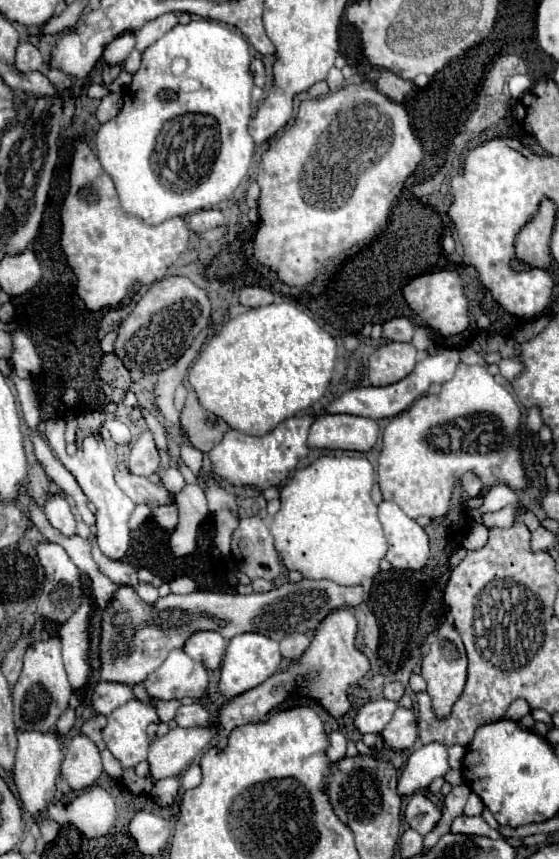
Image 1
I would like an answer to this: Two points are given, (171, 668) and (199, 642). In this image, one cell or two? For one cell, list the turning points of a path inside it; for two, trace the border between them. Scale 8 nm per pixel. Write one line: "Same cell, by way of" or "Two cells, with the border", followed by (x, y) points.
Two cells, with the border (183, 650), (192, 659), (195, 659), (196, 661), (200, 661), (200, 663), (203, 663), (206, 666), (206, 669), (209, 669), (209, 672), (211, 674)

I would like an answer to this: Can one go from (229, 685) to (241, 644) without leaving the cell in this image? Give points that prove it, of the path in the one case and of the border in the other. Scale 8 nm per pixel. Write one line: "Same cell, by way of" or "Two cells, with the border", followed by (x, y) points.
Same cell, by way of (228, 682)

